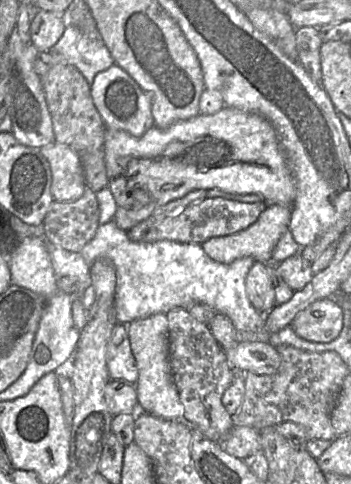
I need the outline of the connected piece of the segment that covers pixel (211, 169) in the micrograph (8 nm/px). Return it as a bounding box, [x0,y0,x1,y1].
[103,106,296,208]

